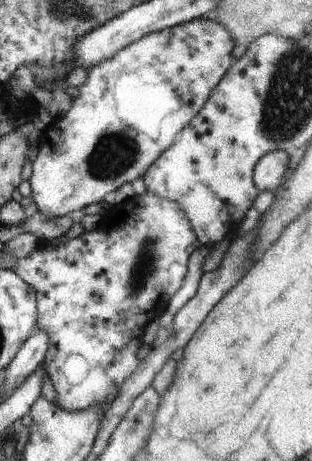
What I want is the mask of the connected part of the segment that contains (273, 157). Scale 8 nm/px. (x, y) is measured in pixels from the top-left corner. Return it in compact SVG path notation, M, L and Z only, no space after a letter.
M282 149L265 154L255 166L254 184L262 191L279 189L285 182L290 167L288 166L288 154Z

